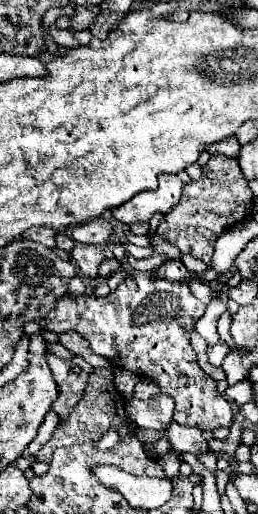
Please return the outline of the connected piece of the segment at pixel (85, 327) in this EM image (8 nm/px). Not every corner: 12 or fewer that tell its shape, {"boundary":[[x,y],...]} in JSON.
{"boundary":[[131,270],[109,296],[61,296],[39,326],[75,330],[155,380],[173,422],[231,428],[189,336],[187,282]]}

